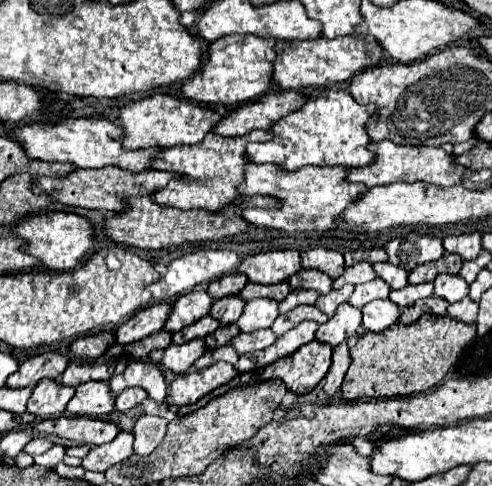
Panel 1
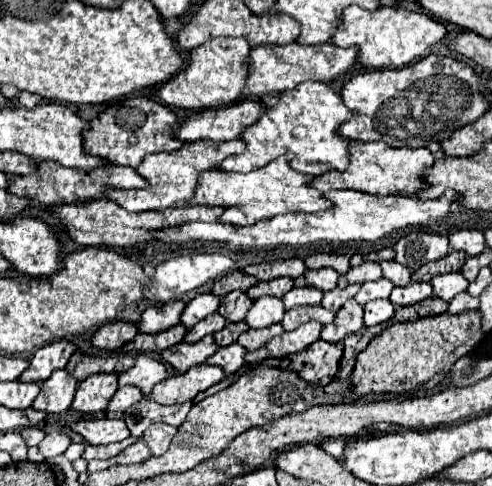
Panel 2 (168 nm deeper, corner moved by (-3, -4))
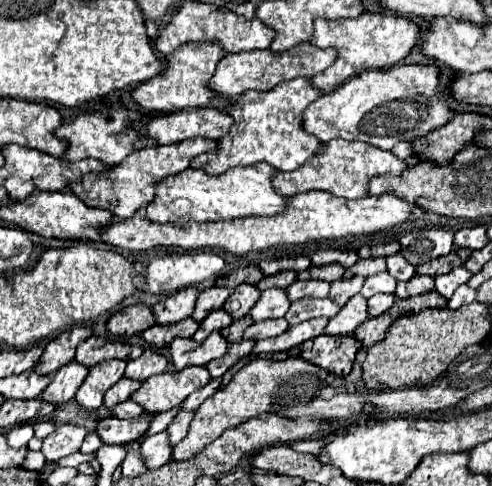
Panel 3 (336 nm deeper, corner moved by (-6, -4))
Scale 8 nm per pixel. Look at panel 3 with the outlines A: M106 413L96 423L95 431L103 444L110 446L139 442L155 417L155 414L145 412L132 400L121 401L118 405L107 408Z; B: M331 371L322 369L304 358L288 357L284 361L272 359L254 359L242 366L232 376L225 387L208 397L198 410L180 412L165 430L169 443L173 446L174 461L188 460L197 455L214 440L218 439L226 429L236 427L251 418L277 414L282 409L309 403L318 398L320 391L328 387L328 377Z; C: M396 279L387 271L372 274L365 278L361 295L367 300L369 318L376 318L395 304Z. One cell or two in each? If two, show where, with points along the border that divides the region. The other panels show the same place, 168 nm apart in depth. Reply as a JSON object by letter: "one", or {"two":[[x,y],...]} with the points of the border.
{"A":{"two":[[144,411],[141,415],[133,416],[129,419],[117,418],[107,414]]},"B":{"two":[[197,410],[191,418],[186,434],[173,446]]},"C":{"two":[[394,294],[376,293],[366,299]]}}

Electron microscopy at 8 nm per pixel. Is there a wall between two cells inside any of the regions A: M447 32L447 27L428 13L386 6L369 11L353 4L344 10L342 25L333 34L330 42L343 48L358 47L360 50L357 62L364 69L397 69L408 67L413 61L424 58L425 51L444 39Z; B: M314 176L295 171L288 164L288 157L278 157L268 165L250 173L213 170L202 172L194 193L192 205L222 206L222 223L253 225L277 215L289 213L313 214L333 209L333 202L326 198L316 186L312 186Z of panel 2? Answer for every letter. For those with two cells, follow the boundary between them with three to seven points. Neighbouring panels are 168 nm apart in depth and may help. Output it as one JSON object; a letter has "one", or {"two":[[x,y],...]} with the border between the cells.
{"A":"one","B":"one"}

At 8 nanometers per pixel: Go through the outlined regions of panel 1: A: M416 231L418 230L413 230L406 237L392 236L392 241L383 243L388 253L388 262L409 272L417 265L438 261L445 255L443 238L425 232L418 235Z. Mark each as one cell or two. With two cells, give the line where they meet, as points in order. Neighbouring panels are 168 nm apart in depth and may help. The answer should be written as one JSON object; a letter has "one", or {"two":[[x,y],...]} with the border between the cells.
{"A":"one"}

